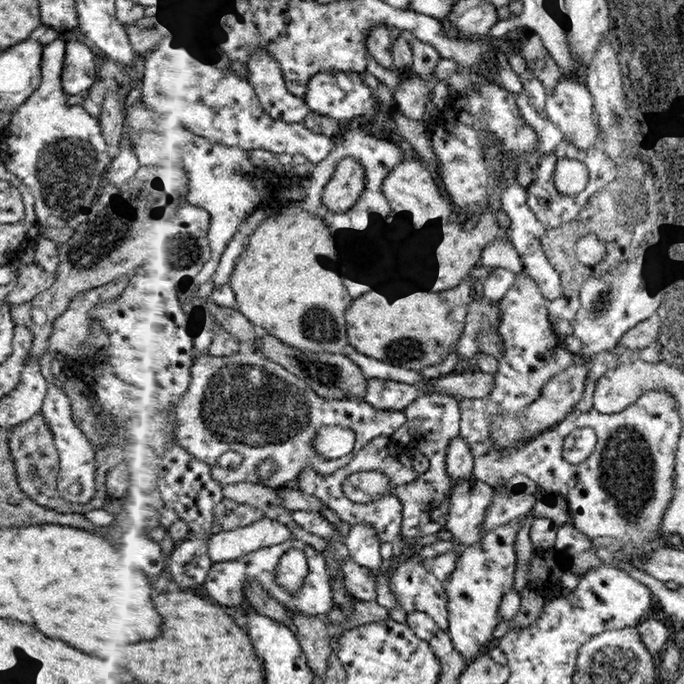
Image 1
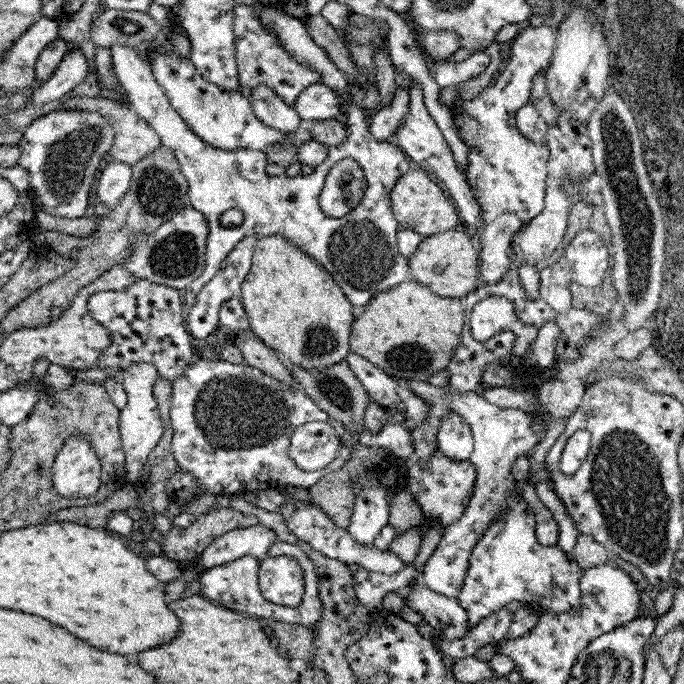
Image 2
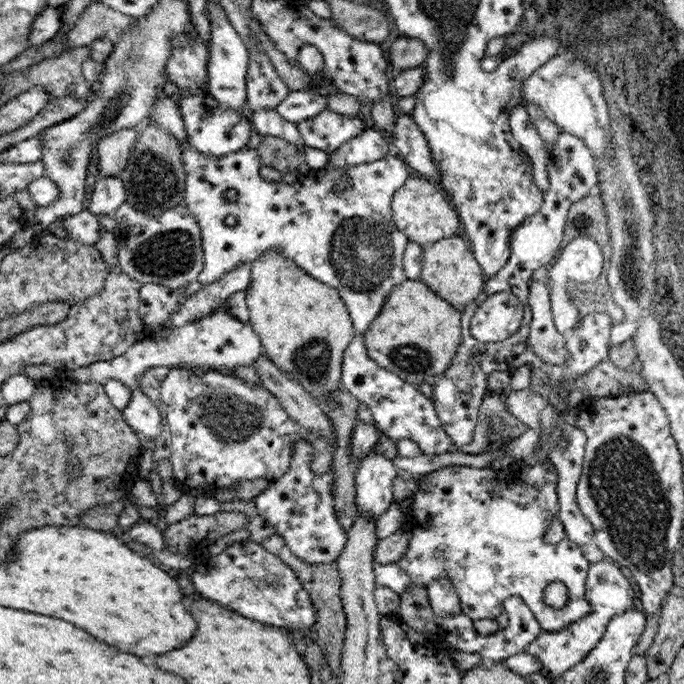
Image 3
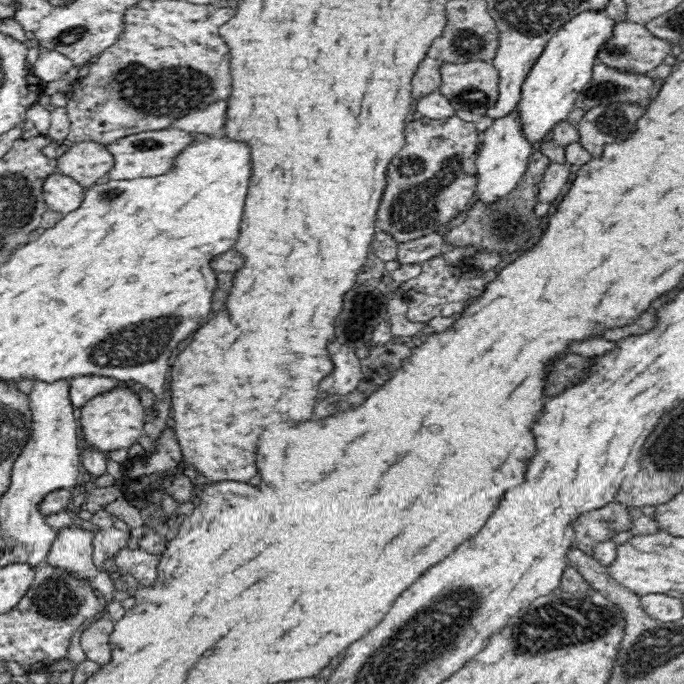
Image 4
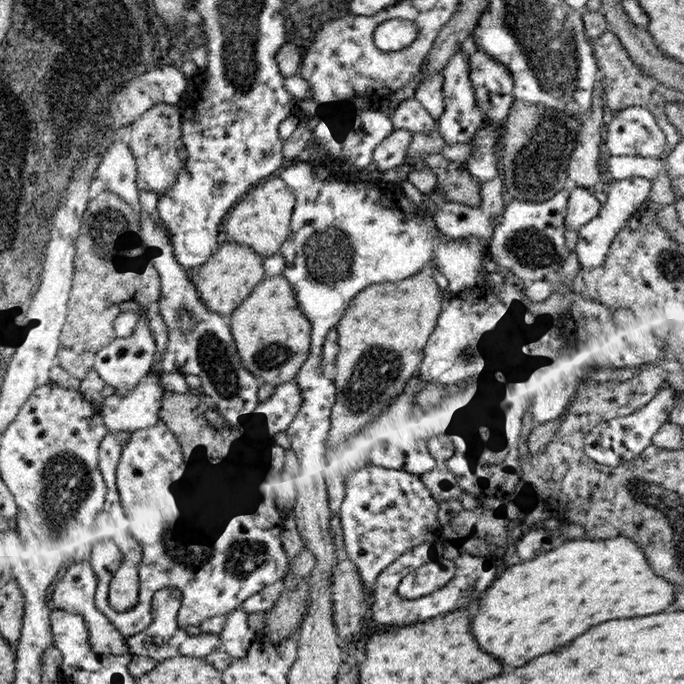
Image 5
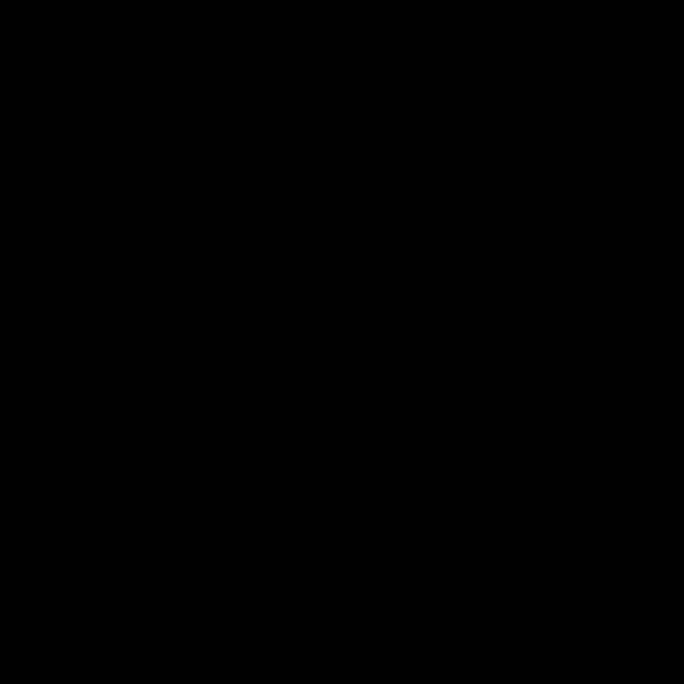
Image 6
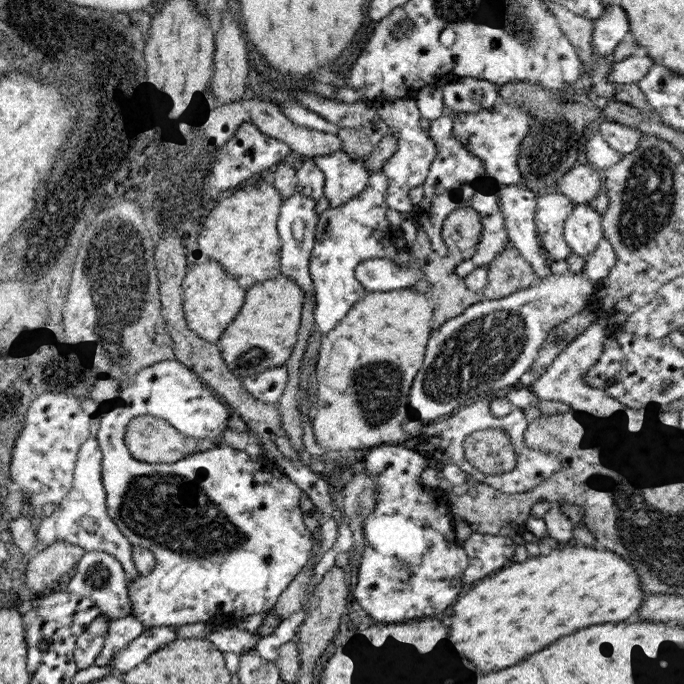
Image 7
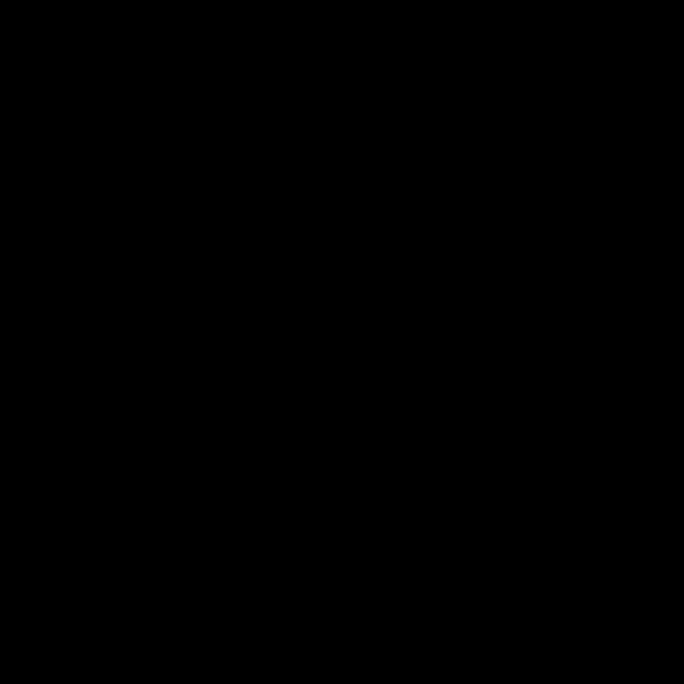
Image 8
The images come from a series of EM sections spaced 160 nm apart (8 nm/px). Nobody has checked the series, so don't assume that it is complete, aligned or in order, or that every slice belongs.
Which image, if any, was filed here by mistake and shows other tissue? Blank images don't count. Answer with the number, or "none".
4

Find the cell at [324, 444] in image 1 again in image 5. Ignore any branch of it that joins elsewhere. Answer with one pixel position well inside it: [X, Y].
[384, 513]

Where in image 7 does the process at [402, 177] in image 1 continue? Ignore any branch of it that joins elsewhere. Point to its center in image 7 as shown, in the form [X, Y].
[241, 235]

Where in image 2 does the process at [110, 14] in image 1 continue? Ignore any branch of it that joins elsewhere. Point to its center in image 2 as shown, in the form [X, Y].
[361, 251]

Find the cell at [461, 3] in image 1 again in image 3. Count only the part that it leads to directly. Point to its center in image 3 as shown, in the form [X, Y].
[405, 54]

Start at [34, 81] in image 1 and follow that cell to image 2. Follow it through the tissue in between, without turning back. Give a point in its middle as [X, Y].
[18, 71]

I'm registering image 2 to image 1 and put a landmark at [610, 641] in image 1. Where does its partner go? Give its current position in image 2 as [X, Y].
[609, 646]

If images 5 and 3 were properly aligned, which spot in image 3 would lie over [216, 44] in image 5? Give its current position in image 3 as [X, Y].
[471, 45]

